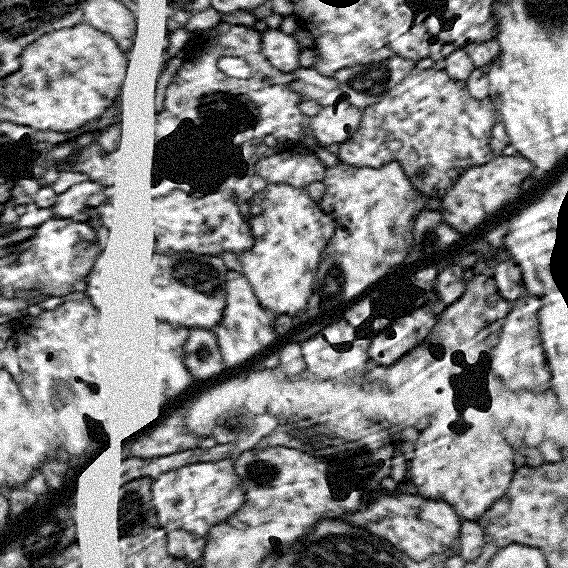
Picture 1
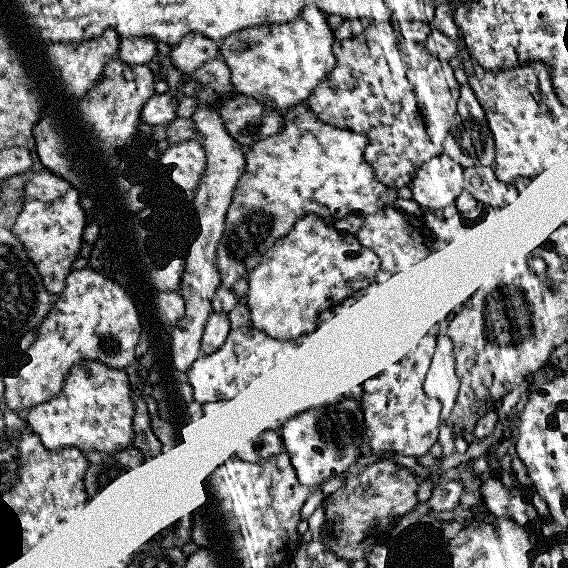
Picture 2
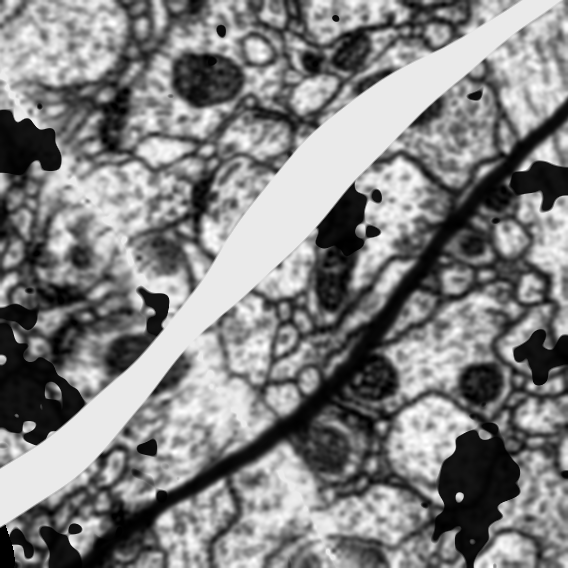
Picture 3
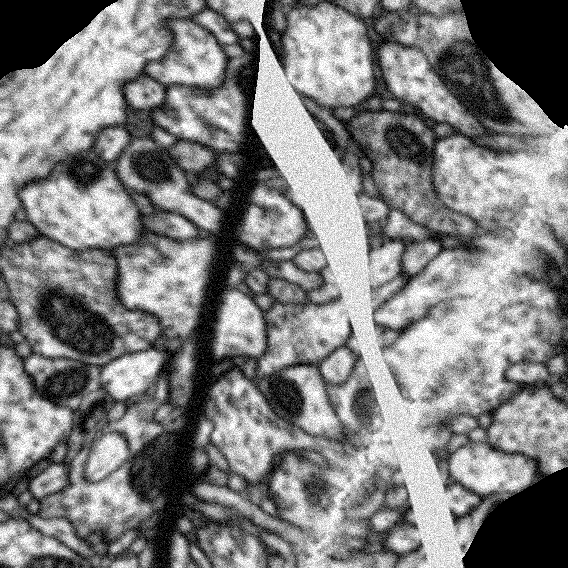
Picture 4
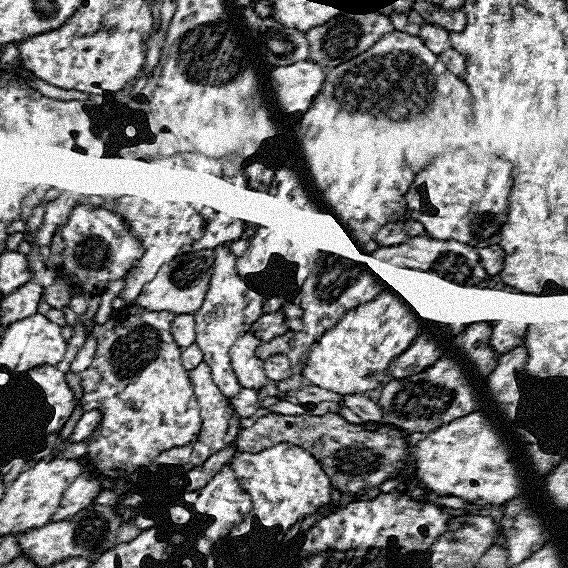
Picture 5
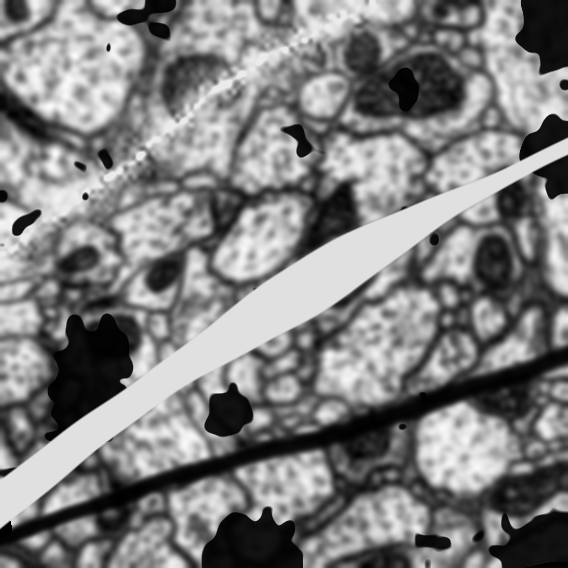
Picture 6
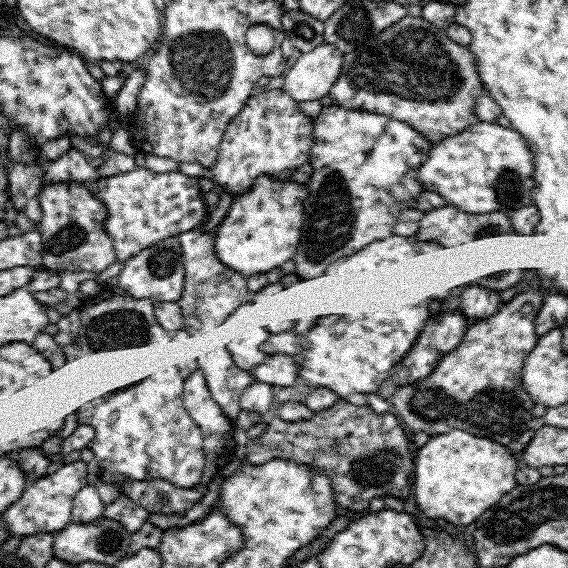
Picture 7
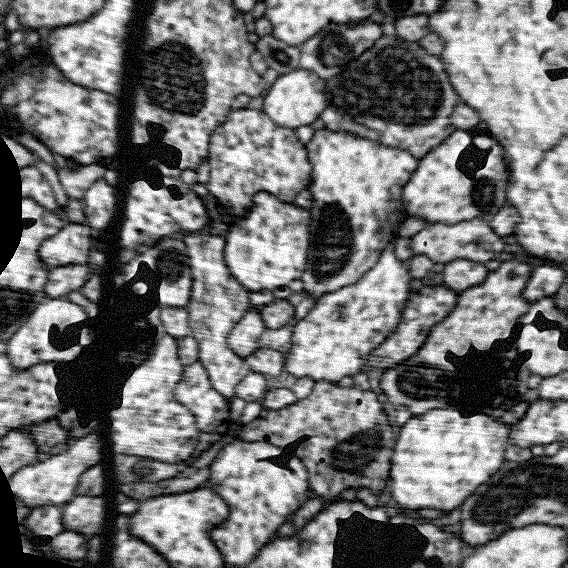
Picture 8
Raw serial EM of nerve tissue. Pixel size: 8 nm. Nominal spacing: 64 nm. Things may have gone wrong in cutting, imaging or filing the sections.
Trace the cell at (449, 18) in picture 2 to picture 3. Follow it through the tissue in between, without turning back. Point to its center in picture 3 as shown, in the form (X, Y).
(455, 13)

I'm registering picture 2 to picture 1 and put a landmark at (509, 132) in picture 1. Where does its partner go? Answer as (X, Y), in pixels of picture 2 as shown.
(355, 15)

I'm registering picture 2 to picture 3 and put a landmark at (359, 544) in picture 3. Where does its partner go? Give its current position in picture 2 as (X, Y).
(25, 258)

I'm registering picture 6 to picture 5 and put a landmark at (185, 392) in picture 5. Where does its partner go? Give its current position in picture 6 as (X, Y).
(182, 418)

